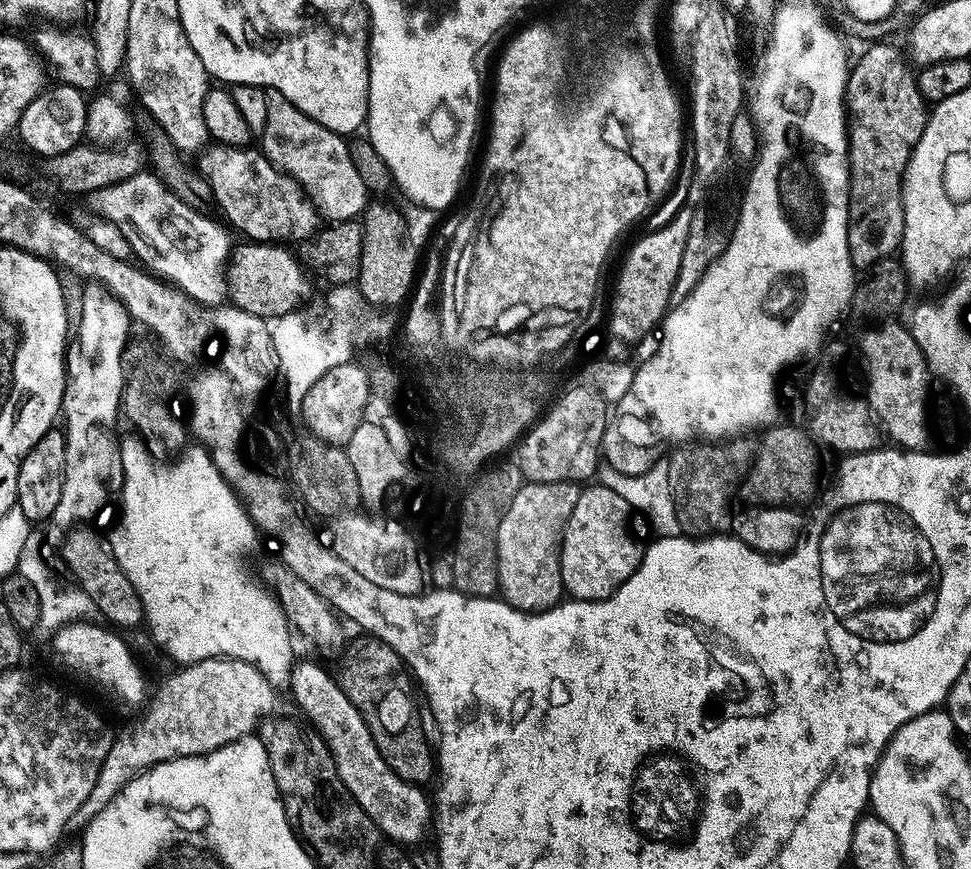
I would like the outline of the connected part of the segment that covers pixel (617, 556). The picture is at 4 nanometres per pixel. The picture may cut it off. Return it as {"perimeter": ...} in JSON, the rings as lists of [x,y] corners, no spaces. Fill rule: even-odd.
{"perimeter":[[[592,482],[581,491],[578,502],[570,514],[568,524],[564,528],[564,538],[560,542],[560,569],[565,593],[574,600],[605,600],[610,598],[628,581],[630,574],[638,570],[644,559],[642,544],[632,537],[628,529],[630,509],[622,494],[614,494],[605,484]]]}

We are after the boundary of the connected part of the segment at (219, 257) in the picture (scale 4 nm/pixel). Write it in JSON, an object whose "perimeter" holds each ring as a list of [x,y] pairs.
{"perimeter":[[[141,170],[128,180],[118,182],[114,186],[106,186],[97,192],[87,193],[86,200],[96,211],[95,215],[102,220],[109,220],[122,230],[122,238],[130,242],[132,255],[149,273],[155,274],[169,285],[175,286],[191,300],[201,306],[220,306],[226,300],[226,268],[230,255],[227,232],[211,220],[211,215],[196,212],[186,202],[179,200],[169,192],[164,184],[148,170]]]}

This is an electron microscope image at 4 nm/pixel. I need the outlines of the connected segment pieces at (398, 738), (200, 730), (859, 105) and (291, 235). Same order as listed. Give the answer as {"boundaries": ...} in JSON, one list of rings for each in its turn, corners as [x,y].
{"boundaries":[[[[375,638],[364,639],[368,640],[356,644],[356,660],[349,662],[344,673],[339,673],[340,689],[362,714],[390,770],[407,784],[427,785],[427,780],[434,776],[434,750],[426,742],[416,716],[412,716],[412,707],[416,705],[414,694],[404,691],[408,672],[397,663],[398,657],[390,651],[390,645]]],[[[229,659],[198,661],[194,664],[181,667],[179,670],[181,672],[176,672],[173,676],[168,676],[161,682],[160,689],[152,696],[152,701],[150,701],[151,696],[147,701],[147,704],[149,703],[148,709],[133,722],[132,728],[126,729],[121,736],[119,733],[119,735],[113,739],[112,745],[110,746],[110,754],[106,754],[106,762],[102,762],[102,770],[98,774],[98,782],[94,782],[94,790],[90,790],[90,798],[86,798],[86,802],[82,802],[82,806],[78,806],[78,810],[74,814],[72,820],[85,820],[87,824],[91,822],[135,776],[140,776],[147,768],[153,768],[155,764],[161,764],[167,760],[177,760],[183,756],[207,756],[209,752],[218,750],[227,744],[232,744],[235,740],[241,740],[244,736],[253,735],[253,733],[257,731],[258,725],[260,721],[264,719],[265,715],[271,713],[273,709],[275,709],[272,707],[276,704],[277,689],[266,680],[258,669],[244,661]]],[[[892,44],[870,45],[857,60],[855,57],[854,63],[851,65],[848,73],[848,89],[844,92],[846,119],[848,121],[848,249],[850,250],[852,266],[857,270],[871,270],[879,260],[895,257],[898,249],[904,243],[904,203],[902,202],[904,171],[908,165],[908,159],[912,157],[914,146],[922,138],[922,130],[928,121],[929,109],[926,107],[926,101],[918,90],[916,77],[913,69],[910,67],[909,61],[906,59],[905,53],[901,49],[900,52]]],[[[212,146],[207,149],[207,152],[208,172],[206,171],[206,179],[212,188],[215,207],[217,209],[220,207],[224,211],[225,218],[244,235],[241,237],[252,242],[288,242],[284,240],[303,242],[317,231],[318,213],[316,207],[312,205],[312,201],[308,199],[300,183],[293,176],[287,176],[286,173],[276,168],[264,156],[263,151],[252,146],[246,148]]]]}

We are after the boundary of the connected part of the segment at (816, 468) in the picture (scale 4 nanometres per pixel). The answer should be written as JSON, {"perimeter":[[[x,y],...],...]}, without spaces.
{"perimeter":[[[777,423],[763,433],[764,445],[759,445],[755,463],[748,470],[748,475],[739,485],[739,495],[753,500],[756,506],[772,506],[779,496],[785,496],[792,506],[804,504],[816,496],[816,483],[820,480],[820,456],[816,453],[817,441],[803,427],[795,428],[792,424]]]}

